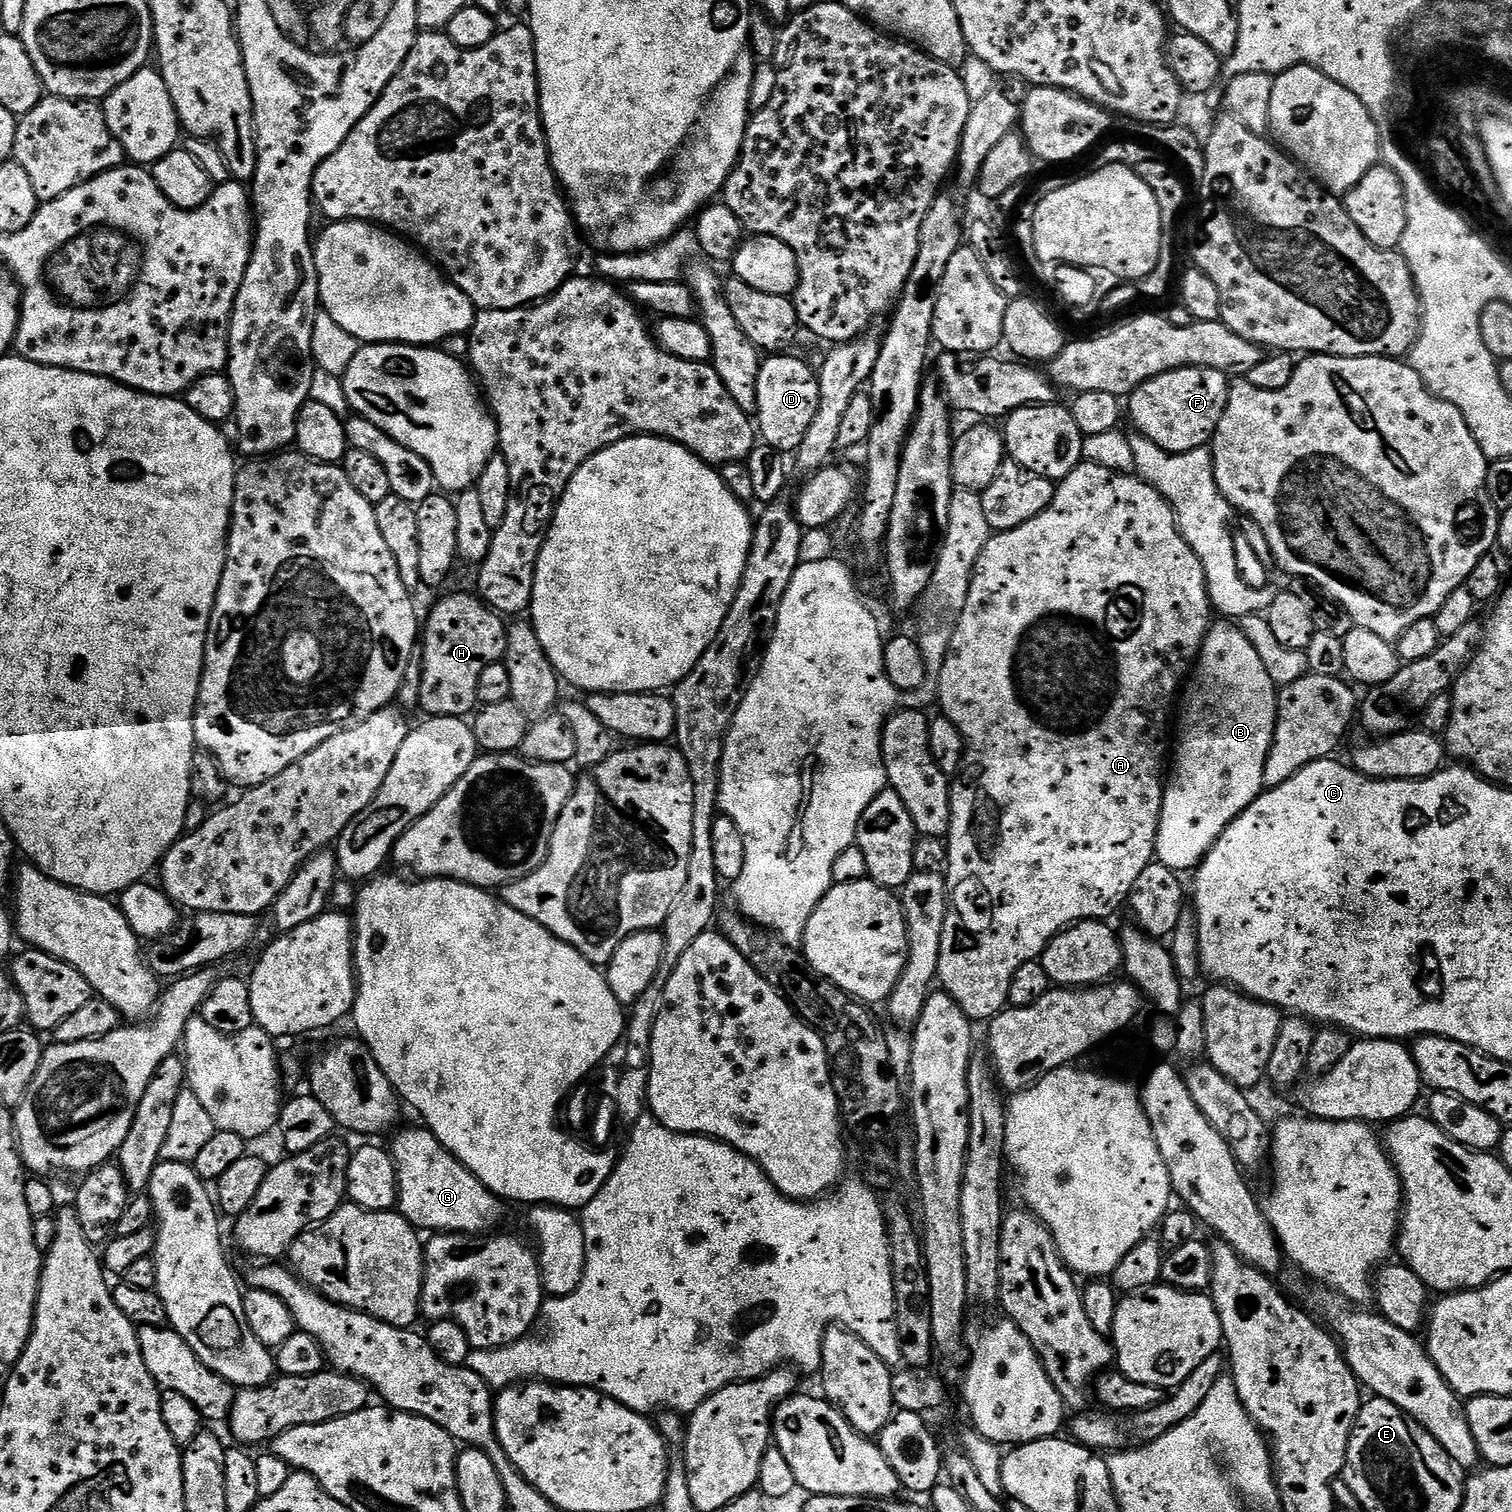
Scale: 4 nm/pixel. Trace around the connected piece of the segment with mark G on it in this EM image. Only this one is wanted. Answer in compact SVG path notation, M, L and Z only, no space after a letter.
M419 1127L408 1128L405 1132L397 1131L391 1137L393 1140L392 1144L390 1143L390 1151L398 1178L396 1198L400 1215L408 1219L413 1228L417 1230L429 1228L429 1233L432 1234L443 1234L445 1232L459 1232L461 1234L491 1233L495 1229L492 1227L504 1216L505 1205L500 1197L495 1196L457 1156L448 1152L433 1132L429 1132L427 1127Z

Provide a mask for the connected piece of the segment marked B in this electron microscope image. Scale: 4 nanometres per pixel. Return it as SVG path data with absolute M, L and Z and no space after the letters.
M1213 623L1196 657L1190 679L1183 685L1182 699L1178 704L1180 721L1174 724L1176 761L1170 764L1172 777L1166 780L1156 831L1155 859L1159 863L1172 868L1177 874L1184 874L1187 868L1195 869L1226 830L1226 826L1234 823L1265 791L1262 770L1266 766L1276 729L1277 699L1278 686L1270 674L1266 674L1266 666L1262 666L1258 650L1250 646L1250 638L1246 638L1239 623Z

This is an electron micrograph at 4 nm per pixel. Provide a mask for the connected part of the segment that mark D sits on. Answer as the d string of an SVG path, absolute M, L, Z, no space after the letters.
M788 354L769 355L758 374L756 424L763 443L785 454L795 453L818 410L817 373L802 360Z

